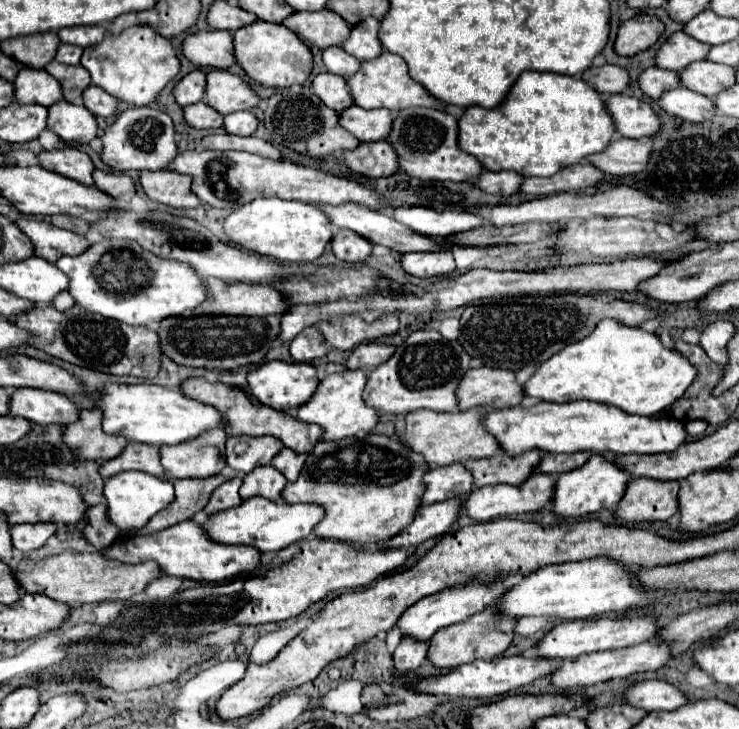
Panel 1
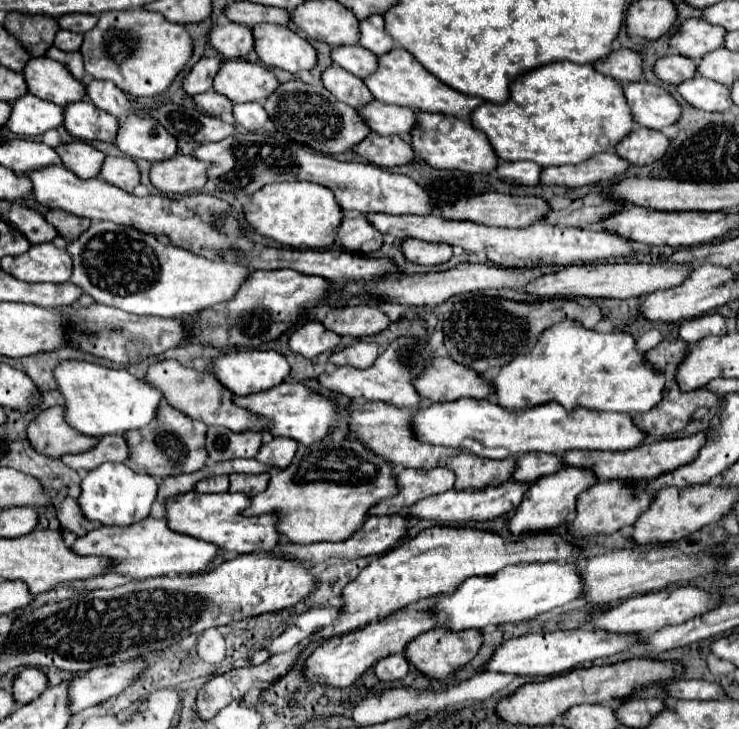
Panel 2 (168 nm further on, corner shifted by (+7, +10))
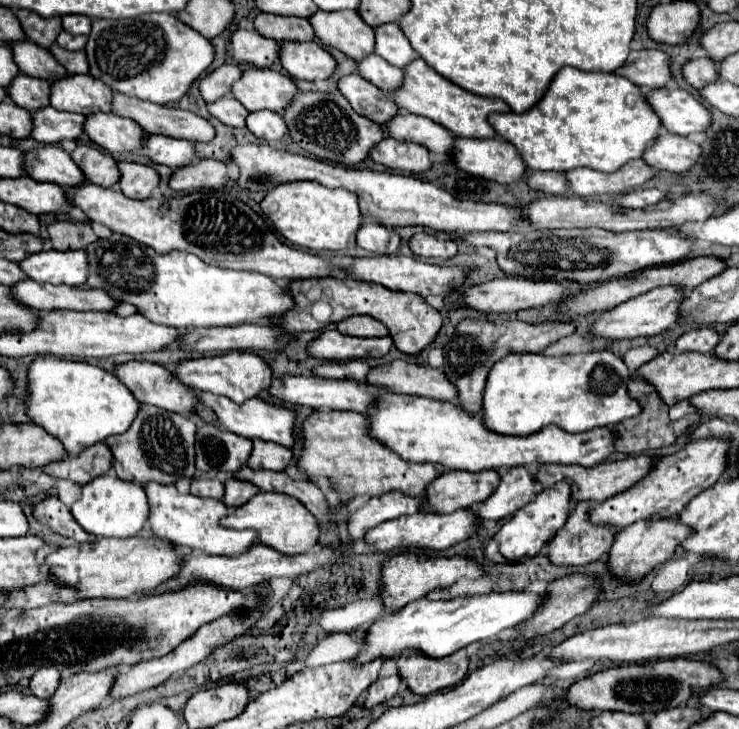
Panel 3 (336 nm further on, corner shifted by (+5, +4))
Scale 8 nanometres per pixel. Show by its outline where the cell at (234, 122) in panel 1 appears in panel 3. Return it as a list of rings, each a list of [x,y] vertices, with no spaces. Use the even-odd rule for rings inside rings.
[[[258,110],[250,112],[246,118],[246,128],[266,142],[280,140],[286,134],[286,124],[282,122],[282,116],[272,110]]]

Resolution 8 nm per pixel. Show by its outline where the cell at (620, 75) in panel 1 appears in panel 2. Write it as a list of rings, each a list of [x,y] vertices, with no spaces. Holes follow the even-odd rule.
[[[628,48],[614,50],[610,56],[594,62],[594,68],[602,74],[608,74],[608,76],[620,80],[620,84],[636,82],[636,80],[642,80],[642,76],[644,76],[642,56]]]

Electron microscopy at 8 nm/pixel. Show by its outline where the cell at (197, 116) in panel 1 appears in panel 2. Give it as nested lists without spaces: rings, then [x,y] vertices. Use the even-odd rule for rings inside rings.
[[[218,92],[198,94],[198,96],[194,96],[194,102],[196,102],[206,114],[210,114],[210,116],[222,116],[224,112],[228,112],[228,116],[230,116],[232,106],[234,106],[226,96],[218,94]]]

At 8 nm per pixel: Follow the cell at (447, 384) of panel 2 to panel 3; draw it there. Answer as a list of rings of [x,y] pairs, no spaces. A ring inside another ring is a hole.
[[[394,360],[392,364],[372,368],[366,380],[372,386],[386,388],[394,394],[412,394],[450,402],[456,402],[458,398],[456,386],[446,378],[446,374],[440,368],[418,366],[402,360]]]

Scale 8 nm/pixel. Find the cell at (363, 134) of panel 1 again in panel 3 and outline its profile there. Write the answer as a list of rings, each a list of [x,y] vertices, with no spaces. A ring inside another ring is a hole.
[[[396,114],[388,124],[388,134],[400,142],[414,142],[426,146],[432,152],[448,154],[452,148],[452,134],[446,132],[440,124],[416,116],[416,114]]]

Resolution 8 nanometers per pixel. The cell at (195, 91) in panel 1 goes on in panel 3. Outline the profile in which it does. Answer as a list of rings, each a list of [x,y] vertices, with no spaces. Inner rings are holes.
[[[222,64],[200,80],[200,94],[206,102],[214,102],[230,92],[230,86],[240,78],[242,70],[236,64]]]

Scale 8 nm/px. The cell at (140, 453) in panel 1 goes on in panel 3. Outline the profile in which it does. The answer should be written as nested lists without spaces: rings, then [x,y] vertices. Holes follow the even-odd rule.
[[[98,442],[98,444],[82,450],[82,454],[76,454],[74,458],[68,456],[60,462],[48,464],[44,470],[50,476],[74,480],[84,486],[86,482],[94,480],[96,476],[106,474],[112,468],[112,464],[114,464],[114,456],[112,456],[108,444]]]

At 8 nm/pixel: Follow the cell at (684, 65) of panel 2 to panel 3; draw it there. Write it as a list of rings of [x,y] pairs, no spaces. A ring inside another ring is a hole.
[[[696,58],[696,60],[688,60],[684,66],[682,66],[682,76],[684,80],[694,86],[694,88],[702,88],[706,82],[704,82],[704,72],[706,72],[706,82],[710,80],[716,80],[716,64],[710,60],[710,58]]]

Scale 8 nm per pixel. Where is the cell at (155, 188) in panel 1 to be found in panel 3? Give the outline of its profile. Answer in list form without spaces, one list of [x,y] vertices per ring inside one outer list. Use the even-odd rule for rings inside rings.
[[[194,160],[188,166],[176,168],[170,176],[174,192],[192,192],[198,188],[222,188],[228,182],[226,164],[218,160]]]

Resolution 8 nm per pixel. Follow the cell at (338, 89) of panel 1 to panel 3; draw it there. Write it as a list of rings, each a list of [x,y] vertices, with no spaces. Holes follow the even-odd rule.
[[[348,74],[338,80],[338,90],[350,102],[354,112],[370,118],[376,124],[386,124],[390,118],[398,114],[396,104],[372,82],[362,80],[358,74]]]

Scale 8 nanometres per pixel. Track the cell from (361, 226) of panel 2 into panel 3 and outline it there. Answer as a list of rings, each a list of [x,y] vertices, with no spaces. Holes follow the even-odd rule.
[[[368,222],[362,224],[356,232],[356,244],[374,254],[394,254],[398,250],[400,238],[394,230],[388,230],[386,226],[376,222]]]

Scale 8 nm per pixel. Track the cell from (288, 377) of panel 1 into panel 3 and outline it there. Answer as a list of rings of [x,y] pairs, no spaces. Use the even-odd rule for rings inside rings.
[[[228,352],[228,354],[216,354],[216,356],[202,356],[196,360],[184,360],[180,362],[176,376],[180,382],[188,384],[190,388],[220,394],[238,404],[268,390],[272,382],[270,366],[258,354],[252,354],[252,352]]]

